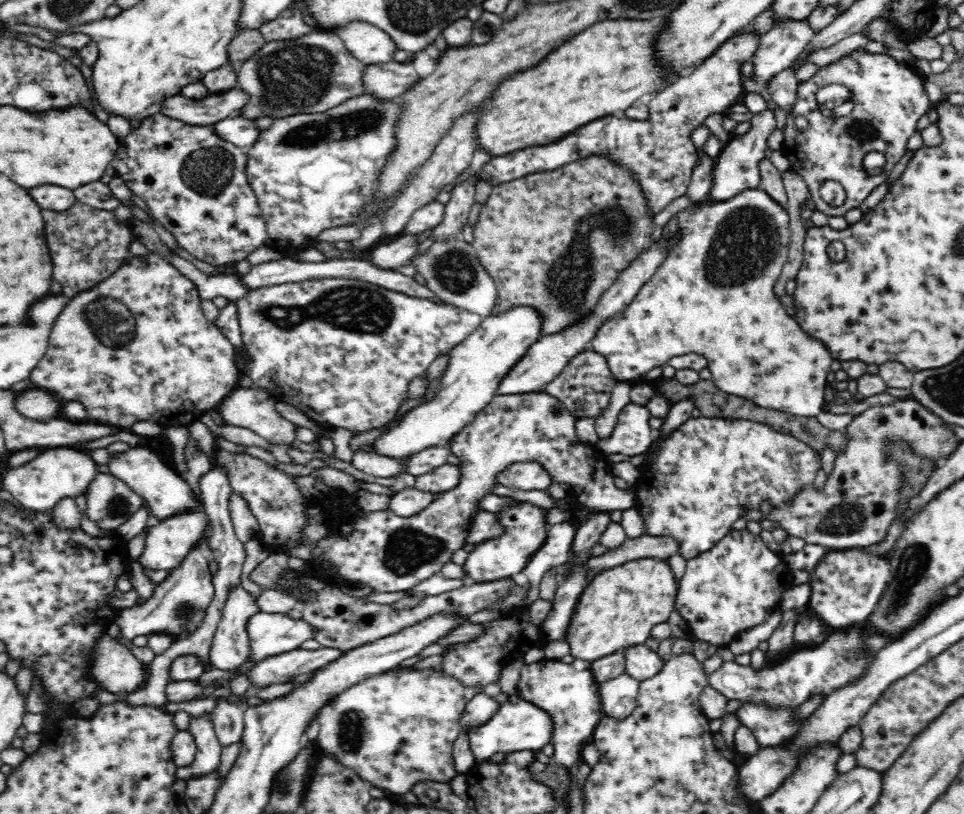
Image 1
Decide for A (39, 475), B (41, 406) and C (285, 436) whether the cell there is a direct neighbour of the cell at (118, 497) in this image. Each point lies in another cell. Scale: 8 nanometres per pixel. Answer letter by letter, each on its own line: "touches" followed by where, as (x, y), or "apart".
A: touches (90, 484)
B: apart
C: apart

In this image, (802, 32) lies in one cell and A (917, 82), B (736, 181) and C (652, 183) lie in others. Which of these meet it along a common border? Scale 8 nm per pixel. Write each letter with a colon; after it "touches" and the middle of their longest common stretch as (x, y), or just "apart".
A: touches (785, 120)
B: touches (772, 115)
C: touches (757, 47)

